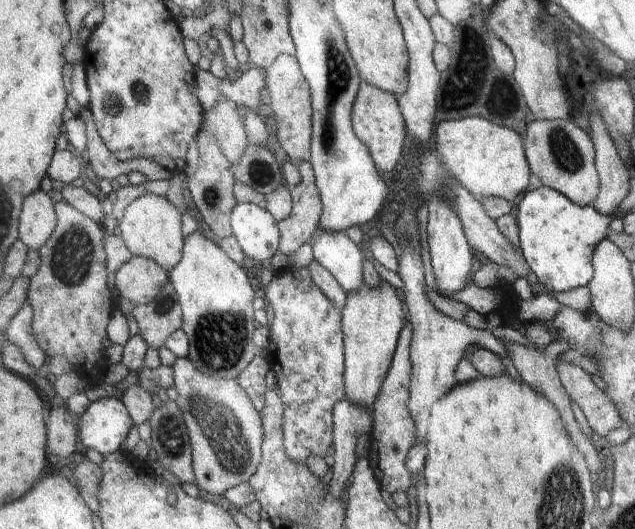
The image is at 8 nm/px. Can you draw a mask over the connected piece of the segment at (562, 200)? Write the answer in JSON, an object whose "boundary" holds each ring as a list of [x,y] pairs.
{"boundary":[[[541,186],[529,190],[518,205],[520,227],[518,243],[533,271],[533,279],[551,292],[567,293],[593,281],[595,248],[608,238],[613,215],[605,215],[593,206],[580,206],[559,190]]]}

